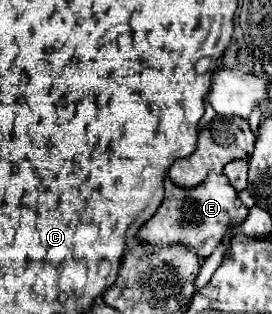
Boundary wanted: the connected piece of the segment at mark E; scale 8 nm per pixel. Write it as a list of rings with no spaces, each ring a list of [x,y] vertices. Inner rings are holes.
[[[210,173],[204,179],[204,183],[190,189],[176,187],[168,177],[164,177],[164,189],[166,195],[162,205],[148,219],[148,223],[140,227],[140,231],[134,237],[136,243],[148,243],[156,249],[168,245],[184,245],[184,247],[192,247],[196,255],[200,255],[200,259],[208,259],[212,251],[220,245],[228,227],[240,225],[248,215],[248,209],[242,205],[238,193],[224,175]]]

